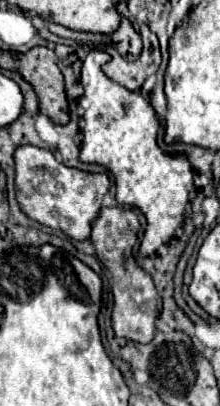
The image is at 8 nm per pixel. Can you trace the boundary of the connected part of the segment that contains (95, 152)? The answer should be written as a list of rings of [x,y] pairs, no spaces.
[[[91,50],[83,62],[81,84],[85,92],[79,104],[85,110],[85,126],[79,160],[105,166],[115,176],[117,202],[139,208],[145,214],[147,230],[139,248],[139,256],[145,258],[169,242],[183,224],[189,192],[193,190],[193,168],[185,156],[169,156],[157,146],[159,120],[155,110],[141,92],[131,92],[103,74],[101,66],[107,60],[111,60],[107,52]]]

